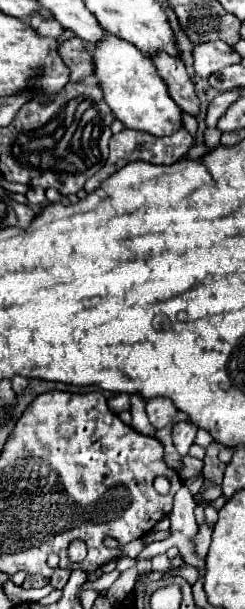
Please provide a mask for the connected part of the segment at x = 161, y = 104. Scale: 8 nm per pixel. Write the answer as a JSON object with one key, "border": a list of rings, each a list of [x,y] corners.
{"border":[[[105,32],[97,44],[91,44],[89,54],[93,58],[93,74],[99,78],[103,100],[125,128],[143,130],[153,136],[167,136],[183,126],[181,108],[167,94],[167,86],[157,74],[149,56],[109,32]]]}

